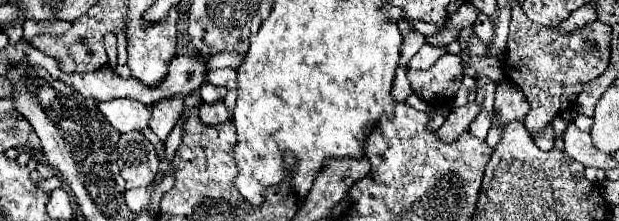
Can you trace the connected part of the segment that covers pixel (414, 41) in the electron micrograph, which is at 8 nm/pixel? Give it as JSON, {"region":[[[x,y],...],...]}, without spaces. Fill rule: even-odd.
{"region":[[[400,21],[400,33],[404,37],[404,43],[402,43],[402,55],[400,55],[400,65],[406,67],[408,61],[412,59],[412,55],[422,47],[422,41],[426,39],[424,35],[420,35],[418,31],[414,31],[406,21]]]}

